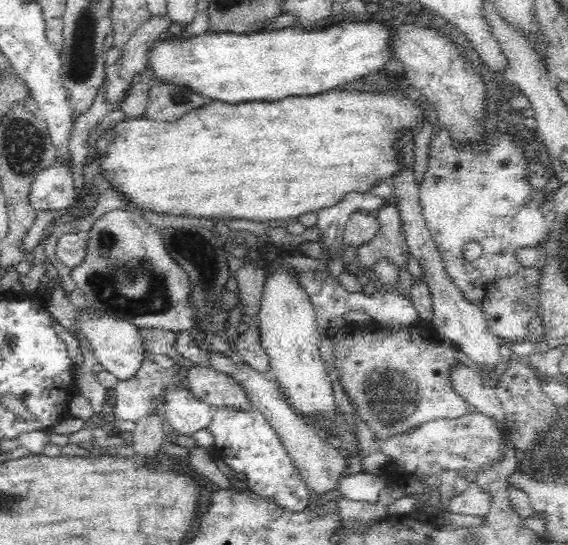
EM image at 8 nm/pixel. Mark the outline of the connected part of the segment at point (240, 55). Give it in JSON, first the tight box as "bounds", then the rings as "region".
{"bounds":[145,21,391,104],"region":[[[335,21],[326,24],[325,26],[319,26],[318,28],[301,29],[295,27],[281,28],[278,30],[266,31],[261,29],[260,31],[253,31],[251,34],[233,33],[231,31],[206,31],[201,35],[193,35],[191,37],[183,38],[179,35],[169,37],[168,39],[153,39],[151,46],[146,50],[145,65],[149,67],[149,74],[153,75],[154,85],[175,85],[182,88],[191,90],[194,94],[201,97],[211,97],[212,100],[224,103],[224,104],[238,104],[250,101],[279,101],[279,99],[285,99],[285,97],[299,97],[299,95],[315,95],[315,93],[321,93],[321,91],[329,91],[331,87],[335,88],[337,85],[343,85],[343,83],[349,83],[355,79],[361,79],[363,76],[377,71],[379,68],[383,68],[388,61],[388,57],[391,55],[389,49],[391,49],[390,39],[388,37],[388,27],[382,23],[373,21],[357,22],[357,23],[337,23]]]}

